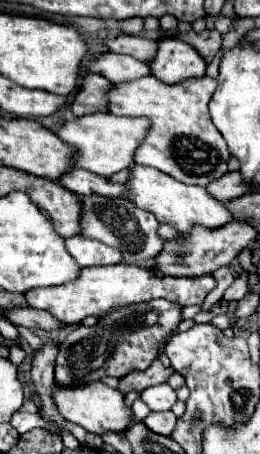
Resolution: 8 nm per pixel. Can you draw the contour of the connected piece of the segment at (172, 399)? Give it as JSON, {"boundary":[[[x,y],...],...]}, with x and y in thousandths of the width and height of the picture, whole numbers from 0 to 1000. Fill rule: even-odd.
{"boundary":[[[612,846],[612,850],[581,850],[581,855],[550,859],[542,881],[581,903],[658,903],[658,894],[681,885],[681,872],[650,846]]]}

